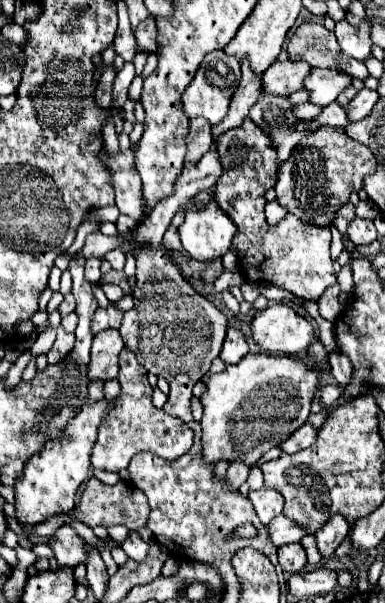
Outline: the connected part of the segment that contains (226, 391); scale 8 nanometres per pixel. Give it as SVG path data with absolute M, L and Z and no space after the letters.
M246 354L238 364L210 376L202 396L204 416L200 422L204 460L216 464L218 460L234 462L236 458L244 458L244 462L254 466L266 450L304 426L318 388L320 372L292 356Z

